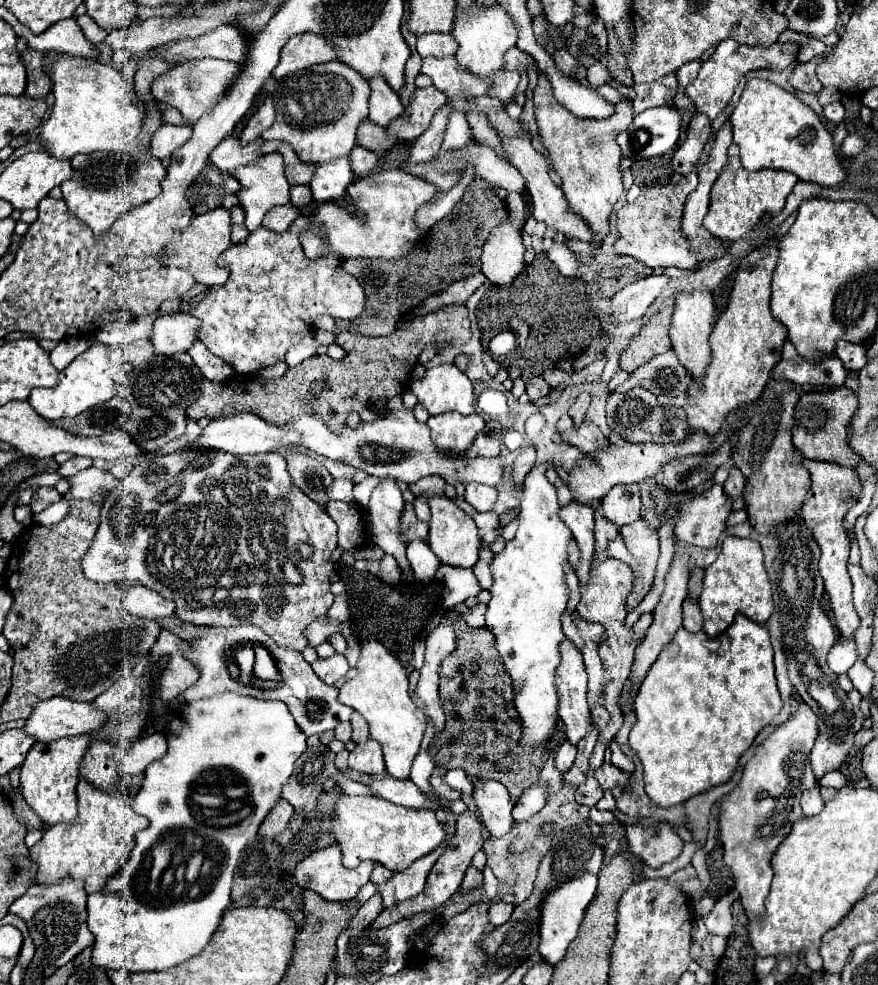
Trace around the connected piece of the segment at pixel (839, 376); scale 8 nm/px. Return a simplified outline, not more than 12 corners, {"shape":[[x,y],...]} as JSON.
{"shape":[[786,340],[774,378],[794,384],[844,386],[840,358],[810,364]]}

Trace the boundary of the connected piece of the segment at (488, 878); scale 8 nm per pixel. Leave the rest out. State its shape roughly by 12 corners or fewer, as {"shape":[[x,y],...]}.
{"shape":[[487,865],[483,870],[483,893],[477,903],[493,900],[498,880]]}

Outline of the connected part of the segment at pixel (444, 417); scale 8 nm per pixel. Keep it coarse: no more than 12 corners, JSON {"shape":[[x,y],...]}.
{"shape":[[446,412],[428,418],[434,446],[466,454],[484,420]]}

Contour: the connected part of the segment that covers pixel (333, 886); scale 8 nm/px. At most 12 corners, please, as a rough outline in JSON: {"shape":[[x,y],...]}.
{"shape":[[338,844],[304,858],[300,888],[330,902],[348,902],[368,884],[374,862],[348,870]]}

